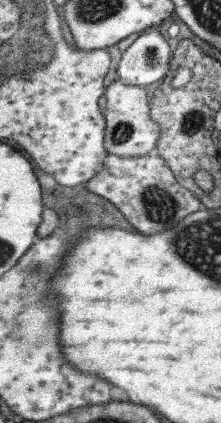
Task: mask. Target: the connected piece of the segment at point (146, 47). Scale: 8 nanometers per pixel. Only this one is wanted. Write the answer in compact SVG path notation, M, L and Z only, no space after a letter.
M148 28L124 52L117 73L125 84L147 87L171 72L171 42L163 29Z

